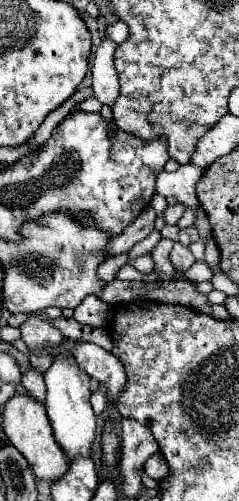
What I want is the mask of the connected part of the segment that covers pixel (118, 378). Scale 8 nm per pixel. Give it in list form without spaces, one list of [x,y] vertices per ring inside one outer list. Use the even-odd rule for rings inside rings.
[[[63,342],[61,346],[57,346],[53,350],[53,354],[57,356],[65,350],[75,354],[75,362],[81,366],[81,370],[85,370],[91,378],[97,378],[101,384],[107,386],[107,390],[109,390],[107,398],[109,398],[109,402],[113,402],[115,396],[125,386],[125,368],[119,362],[119,358],[91,342],[79,342],[75,346],[71,346],[69,342]]]

